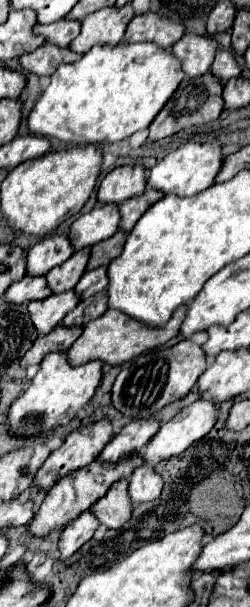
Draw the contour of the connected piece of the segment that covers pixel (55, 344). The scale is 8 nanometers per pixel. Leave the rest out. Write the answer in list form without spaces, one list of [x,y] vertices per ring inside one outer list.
[[[58,324],[52,332],[48,332],[46,336],[40,336],[34,346],[26,352],[26,356],[22,358],[22,366],[28,368],[32,364],[40,364],[42,358],[54,350],[58,352],[66,352],[74,340],[82,334],[82,328],[80,326],[74,326],[74,328],[68,328],[68,326],[62,326]]]

